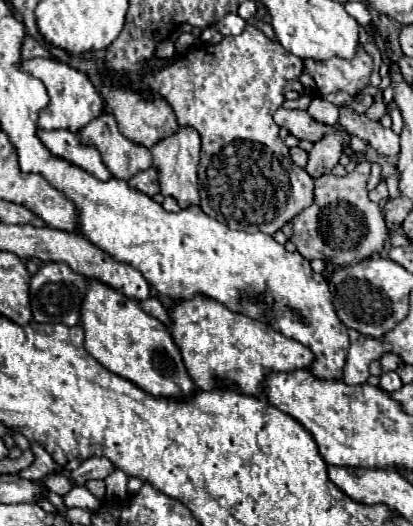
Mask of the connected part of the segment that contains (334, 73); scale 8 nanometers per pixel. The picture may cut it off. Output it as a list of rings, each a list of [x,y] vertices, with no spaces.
[[[358,45],[358,55],[354,55],[354,59],[328,59],[326,63],[314,63],[314,59],[306,59],[304,73],[312,75],[322,95],[338,91],[358,95],[364,85],[370,83],[372,57],[362,45]]]

